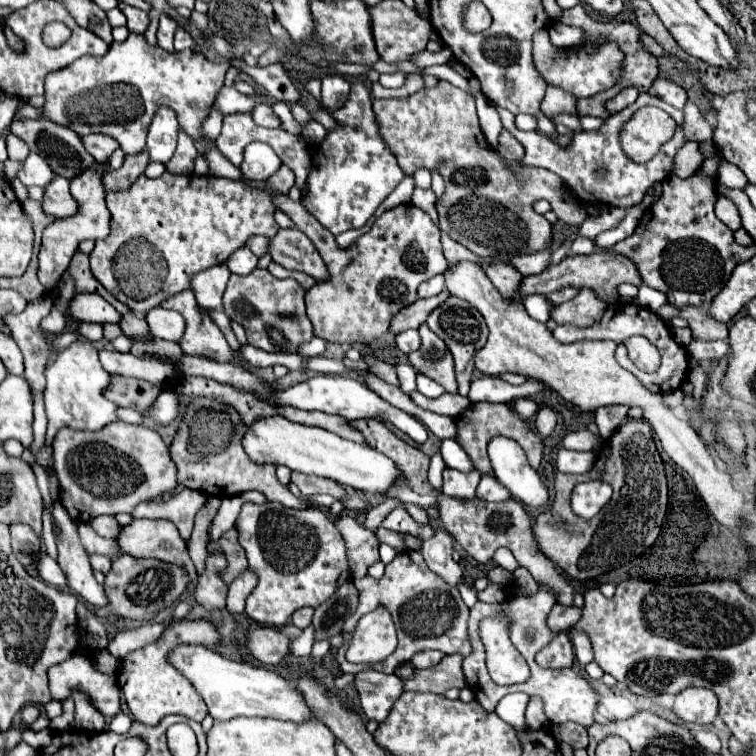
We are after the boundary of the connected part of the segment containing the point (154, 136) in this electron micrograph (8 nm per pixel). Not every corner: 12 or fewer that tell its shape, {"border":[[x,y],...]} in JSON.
{"border":[[162,105],[148,129],[150,161],[176,151],[178,117]]}

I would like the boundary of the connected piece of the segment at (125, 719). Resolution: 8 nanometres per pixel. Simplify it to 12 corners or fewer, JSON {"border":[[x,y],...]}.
{"border":[[118,713],[110,721],[110,731],[126,733],[132,719]]}

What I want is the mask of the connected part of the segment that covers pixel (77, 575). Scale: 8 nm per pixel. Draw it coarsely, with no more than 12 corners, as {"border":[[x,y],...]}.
{"border":[[60,501],[58,565],[70,589],[86,603],[104,607],[106,595],[96,583],[88,555],[78,541],[76,521]]}

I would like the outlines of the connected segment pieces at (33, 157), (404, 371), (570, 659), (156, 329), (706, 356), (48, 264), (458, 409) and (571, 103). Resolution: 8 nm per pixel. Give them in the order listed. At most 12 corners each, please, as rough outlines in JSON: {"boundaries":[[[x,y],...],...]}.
{"boundaries":[[[30,153],[18,179],[46,187],[54,171],[38,153]],[[397,363],[396,373],[402,391],[416,390],[416,373],[409,364]],[[556,635],[538,655],[540,667],[574,665],[570,635]],[[162,307],[146,315],[150,333],[160,339],[178,341],[184,319]],[[692,341],[696,361],[718,361],[730,353],[726,341]],[[80,173],[78,213],[44,229],[38,277],[56,291],[80,241],[110,233],[104,173]],[[412,393],[412,401],[428,411],[458,417],[470,401],[458,393],[428,399]],[[548,85],[540,105],[544,115],[576,113],[576,101]]]}

